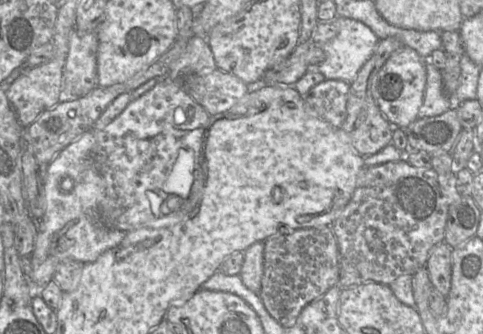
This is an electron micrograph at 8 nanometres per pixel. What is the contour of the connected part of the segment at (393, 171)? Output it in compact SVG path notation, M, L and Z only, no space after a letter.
M398 160L365 166L360 170L349 202L331 225L340 253L340 278L336 286L348 288L365 282L389 285L405 275L425 267L431 249L444 241L449 207L461 197L454 173L440 174L431 168L419 168Z

